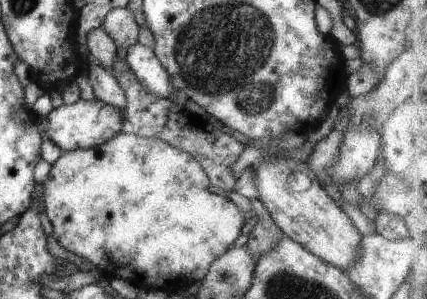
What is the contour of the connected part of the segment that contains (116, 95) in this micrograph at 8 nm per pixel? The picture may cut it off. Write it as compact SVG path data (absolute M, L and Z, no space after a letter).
M88 64L88 66L88 82L92 87L93 95L103 103L111 104L123 111L126 102L125 96L113 74L109 69L100 65Z

